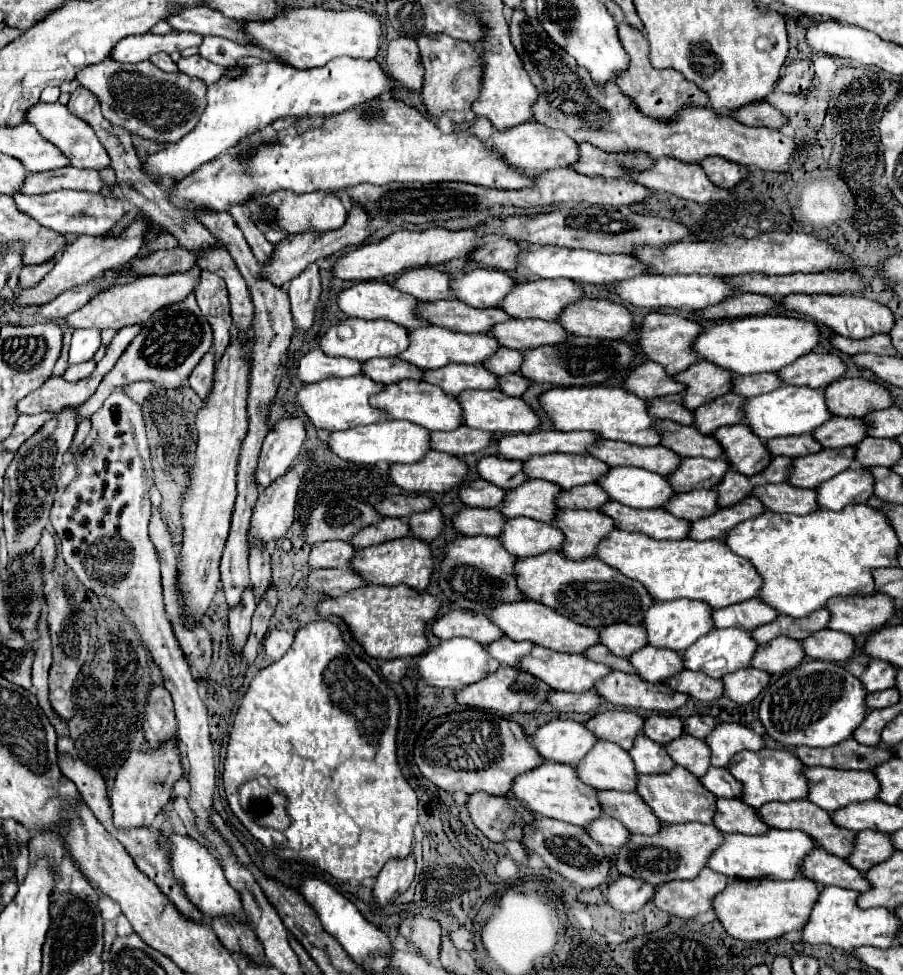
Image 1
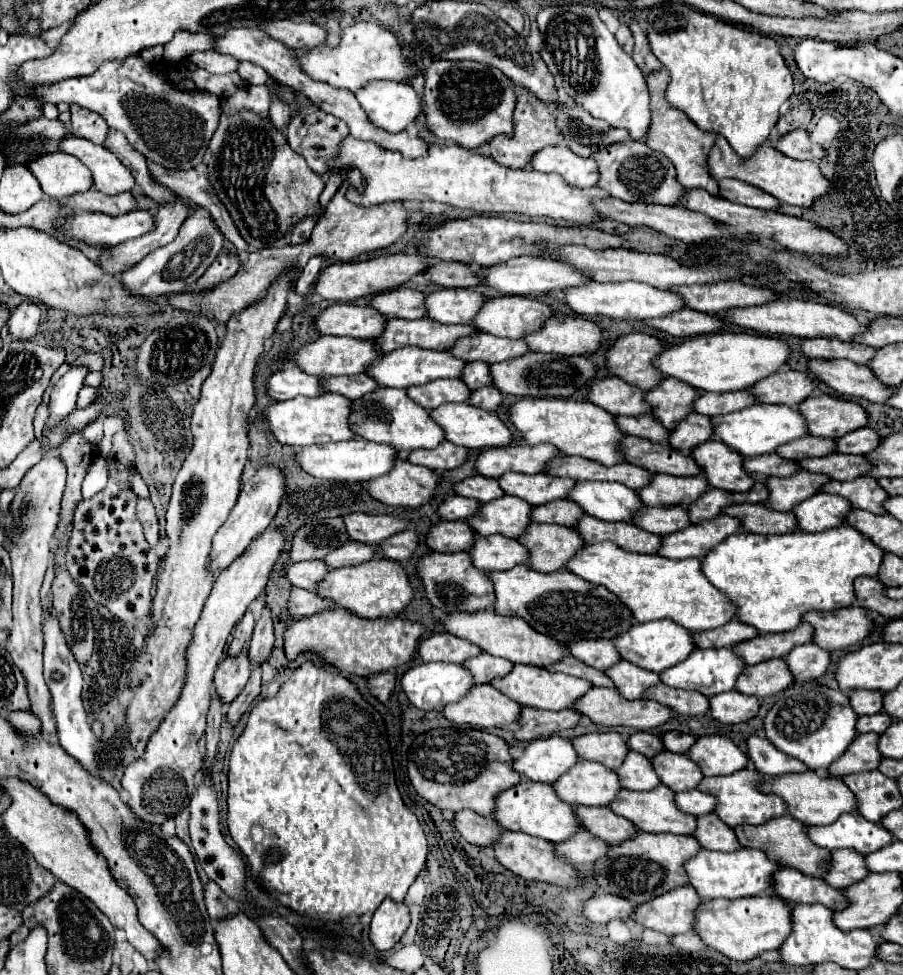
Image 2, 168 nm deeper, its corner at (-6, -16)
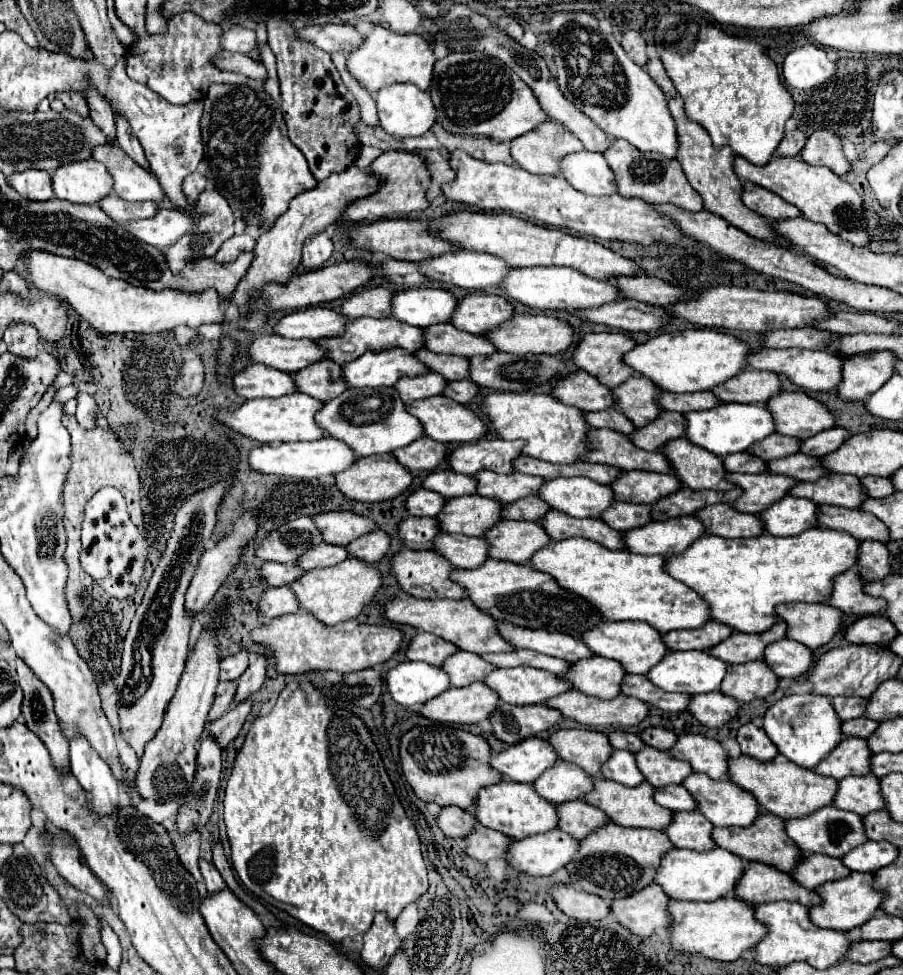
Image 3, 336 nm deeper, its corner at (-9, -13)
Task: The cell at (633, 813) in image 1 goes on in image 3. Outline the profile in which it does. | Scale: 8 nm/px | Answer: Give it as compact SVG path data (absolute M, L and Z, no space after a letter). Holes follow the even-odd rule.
M567 801L555 807L559 815L557 829L569 833L575 839L583 839L589 833L593 833L597 827L609 823L607 815L601 809L595 809L593 805L587 805L585 801Z

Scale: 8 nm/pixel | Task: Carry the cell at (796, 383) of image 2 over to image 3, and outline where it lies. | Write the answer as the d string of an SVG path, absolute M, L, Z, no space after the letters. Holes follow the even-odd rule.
M745 369L741 371L737 377L731 377L729 381L725 381L725 385L717 385L717 389L711 389L713 395L717 399L721 399L723 403L767 403L775 393L779 393L779 377L775 373L769 371L753 371L753 369Z

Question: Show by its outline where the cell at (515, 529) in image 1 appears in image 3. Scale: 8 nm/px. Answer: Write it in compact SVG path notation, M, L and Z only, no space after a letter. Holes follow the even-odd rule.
M439 533L433 539L433 551L445 557L455 569L473 569L487 559L487 541L481 537Z

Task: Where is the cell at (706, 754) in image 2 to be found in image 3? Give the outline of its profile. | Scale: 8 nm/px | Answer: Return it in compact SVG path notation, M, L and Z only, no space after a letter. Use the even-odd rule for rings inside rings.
M679 735L677 743L667 751L673 759L687 761L695 773L705 773L711 779L727 775L729 755L723 751L719 741L703 735Z

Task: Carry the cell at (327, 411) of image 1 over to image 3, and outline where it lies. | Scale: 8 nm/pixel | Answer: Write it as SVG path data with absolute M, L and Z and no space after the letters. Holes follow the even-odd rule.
M289 393L277 399L249 399L243 401L235 411L227 407L219 407L215 411L215 421L241 433L243 437L255 439L259 443L285 443L285 441L315 441L325 437L321 429L317 429L315 413L321 409L321 401L305 395L305 393Z

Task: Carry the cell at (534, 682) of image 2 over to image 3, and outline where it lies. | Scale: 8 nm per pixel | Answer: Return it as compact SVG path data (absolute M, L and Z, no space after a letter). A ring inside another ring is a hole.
M529 667L495 669L483 681L493 689L501 701L509 705L535 705L543 703L559 693L571 689L569 683L561 681L549 671L537 671Z

